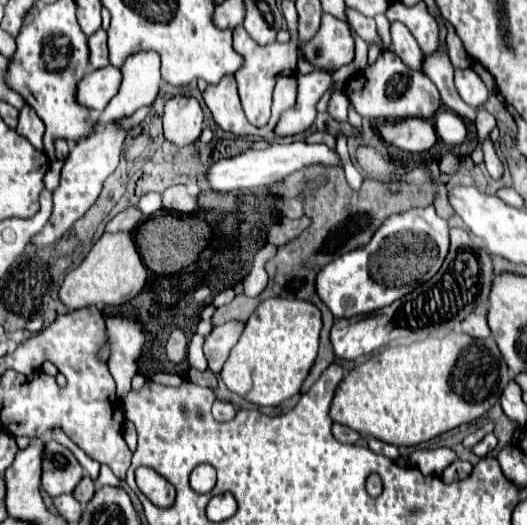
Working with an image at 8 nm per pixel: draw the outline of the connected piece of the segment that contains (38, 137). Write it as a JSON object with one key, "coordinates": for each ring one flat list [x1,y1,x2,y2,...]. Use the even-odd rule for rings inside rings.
{"coordinates":[[28,104,20,110,20,120,18,120,16,132,20,132,20,136,28,138,34,148,38,148,38,150,44,148,44,146,42,146,44,122,38,118,38,114,34,112,34,108,30,108]]}

